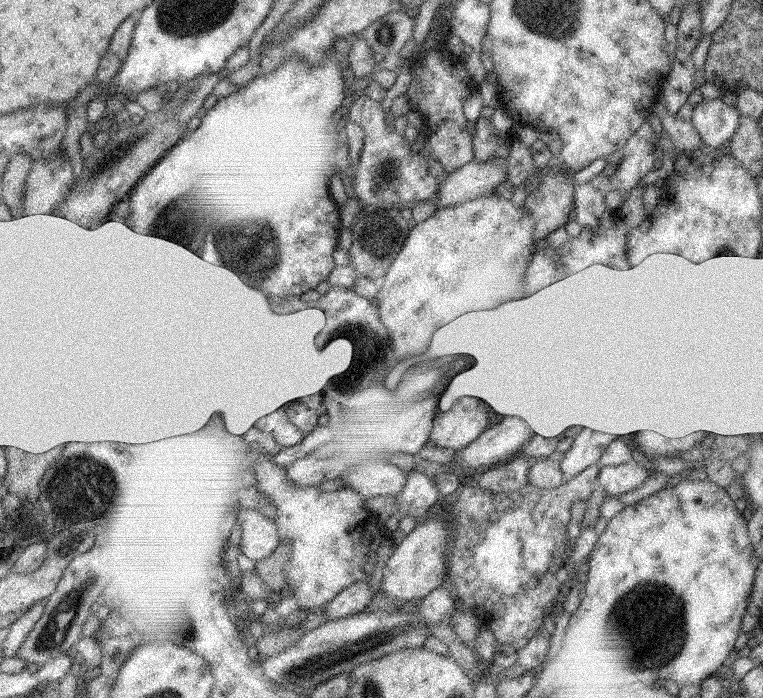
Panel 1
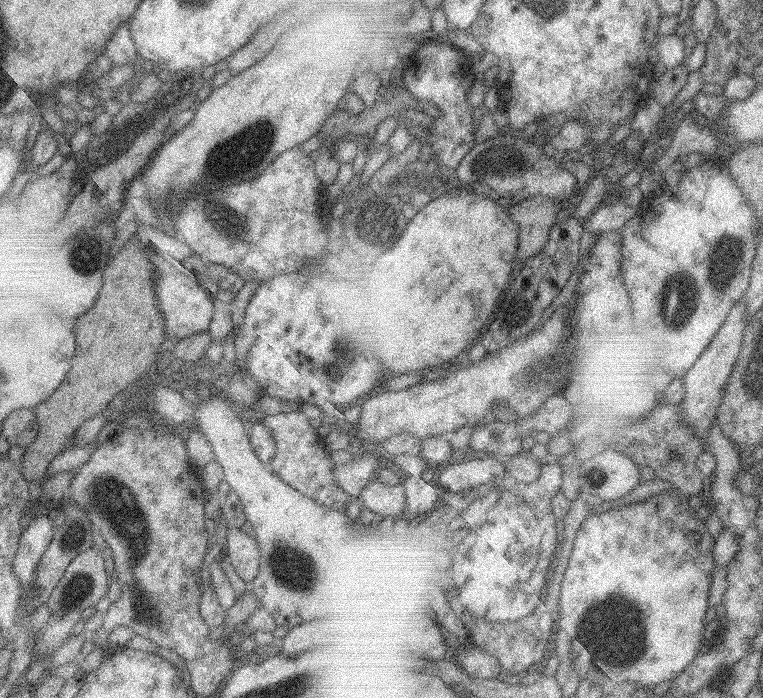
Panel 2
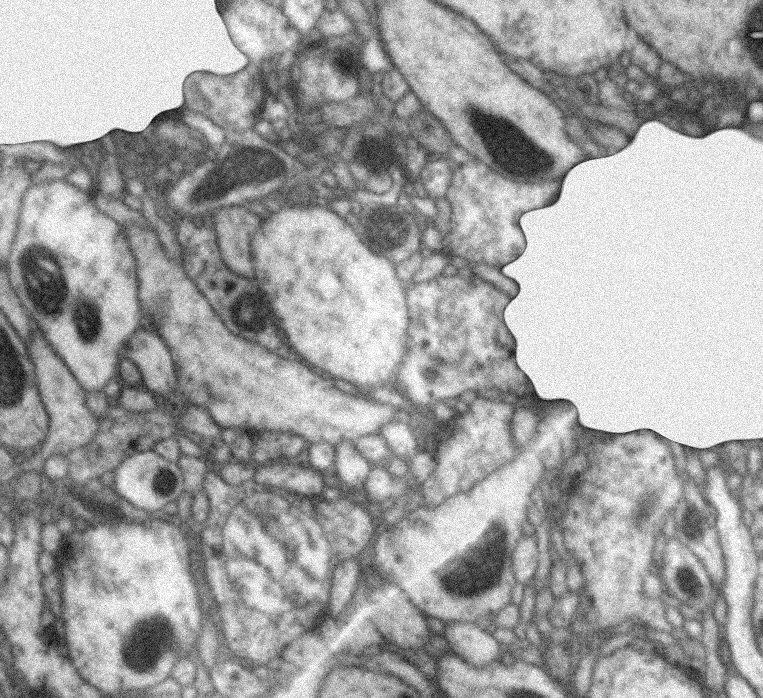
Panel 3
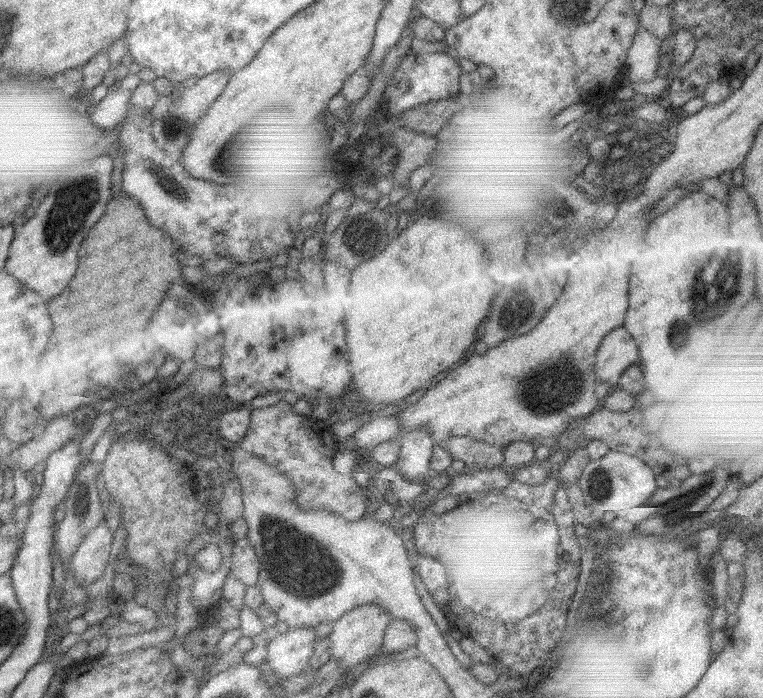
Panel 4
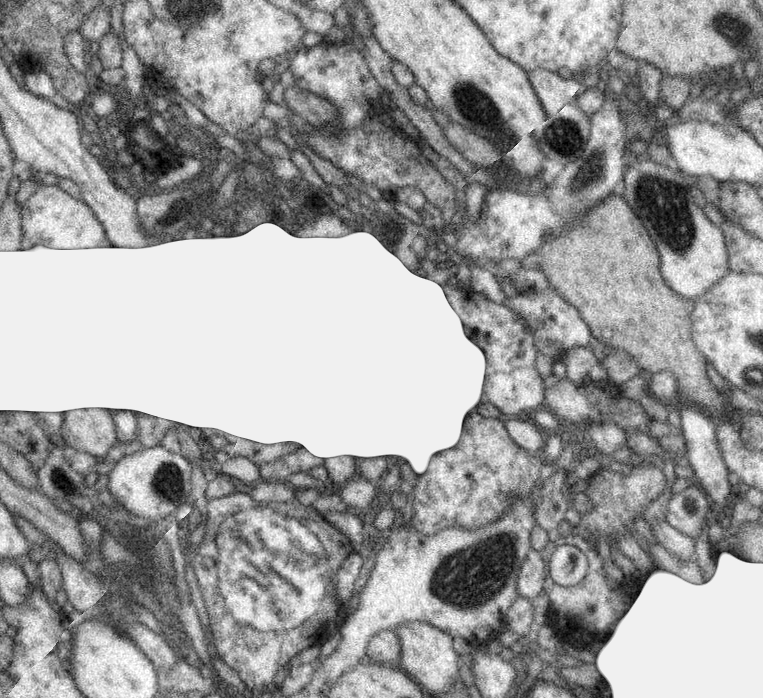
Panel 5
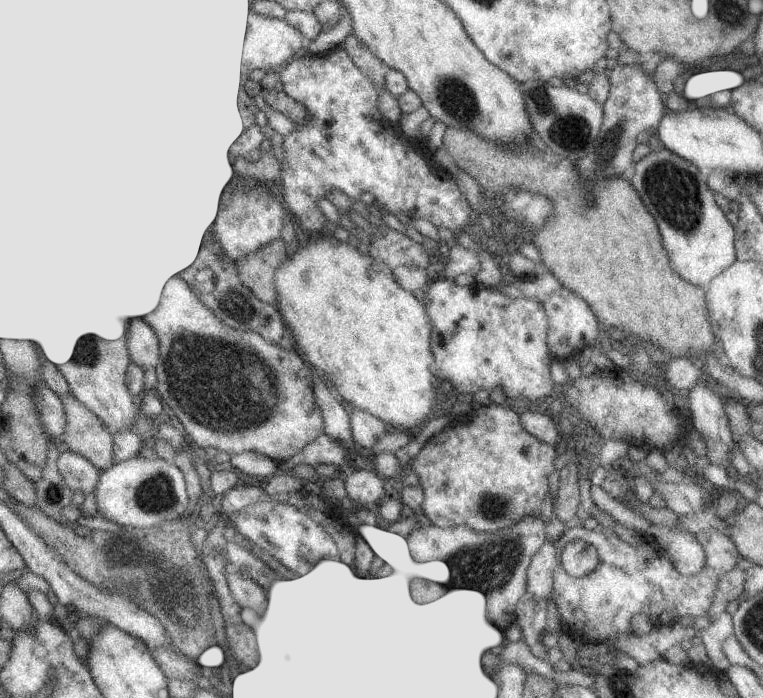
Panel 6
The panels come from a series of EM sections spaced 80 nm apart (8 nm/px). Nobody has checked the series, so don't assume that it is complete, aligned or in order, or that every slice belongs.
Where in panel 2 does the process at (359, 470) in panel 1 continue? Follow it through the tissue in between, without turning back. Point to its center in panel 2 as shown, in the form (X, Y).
(388, 501)

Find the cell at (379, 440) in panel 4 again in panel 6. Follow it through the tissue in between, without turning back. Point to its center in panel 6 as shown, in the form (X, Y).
(365, 429)

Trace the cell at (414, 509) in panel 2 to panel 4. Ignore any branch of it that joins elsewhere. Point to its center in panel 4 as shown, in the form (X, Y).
(416, 453)

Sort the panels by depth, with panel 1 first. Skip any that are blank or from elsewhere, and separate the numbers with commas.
1, 2, 3, 4, 5, 6

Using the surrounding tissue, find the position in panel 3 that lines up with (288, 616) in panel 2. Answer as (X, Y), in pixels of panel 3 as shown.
(477, 612)

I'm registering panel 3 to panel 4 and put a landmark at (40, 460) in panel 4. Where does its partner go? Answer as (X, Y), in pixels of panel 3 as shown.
(734, 465)

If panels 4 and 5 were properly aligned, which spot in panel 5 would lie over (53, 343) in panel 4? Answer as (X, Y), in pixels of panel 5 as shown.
(684, 349)

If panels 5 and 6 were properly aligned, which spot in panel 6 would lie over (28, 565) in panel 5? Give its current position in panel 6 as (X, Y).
(20, 573)

